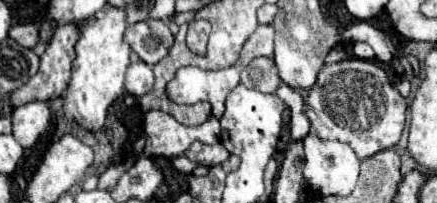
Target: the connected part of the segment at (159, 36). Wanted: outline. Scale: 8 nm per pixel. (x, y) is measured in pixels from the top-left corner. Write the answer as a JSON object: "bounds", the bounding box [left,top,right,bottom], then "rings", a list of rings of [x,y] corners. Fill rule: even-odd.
{"bounds":[123,19,173,65],"rings":[[[147,19],[127,27],[123,39],[147,65],[155,65],[157,61],[161,61],[173,45],[171,31],[163,21],[157,19]]]}

